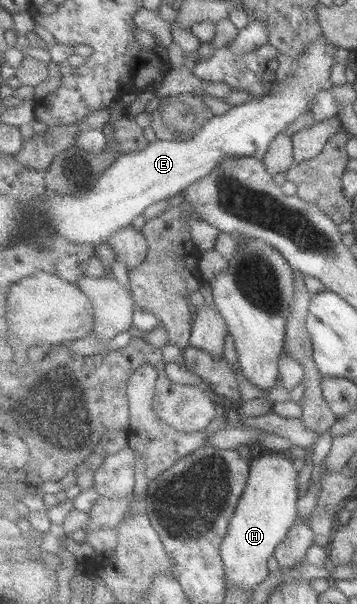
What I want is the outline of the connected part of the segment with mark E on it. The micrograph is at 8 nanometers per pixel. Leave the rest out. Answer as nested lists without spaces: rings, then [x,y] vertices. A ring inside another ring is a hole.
[[[326,35],[321,40],[313,43],[306,51],[304,57],[300,57],[294,63],[294,78],[280,85],[280,93],[272,97],[264,96],[262,100],[254,99],[243,106],[234,107],[222,116],[212,119],[202,131],[198,131],[189,141],[165,141],[158,139],[156,142],[140,152],[133,152],[120,156],[112,167],[108,168],[102,177],[96,182],[94,188],[88,192],[74,194],[54,193],[48,190],[46,199],[42,201],[42,209],[46,211],[46,221],[50,223],[52,230],[58,231],[62,237],[72,239],[72,243],[94,245],[107,243],[110,237],[118,232],[133,226],[138,217],[144,215],[144,211],[160,201],[171,199],[178,193],[185,192],[192,184],[208,177],[217,167],[225,164],[229,159],[241,159],[242,157],[256,157],[265,161],[273,140],[282,133],[288,133],[289,126],[293,125],[305,113],[312,113],[314,99],[322,91],[330,91],[334,87],[330,74],[337,62],[334,53],[338,45],[334,41],[328,41]]]

